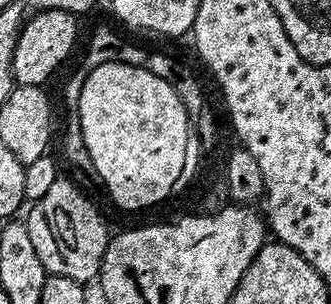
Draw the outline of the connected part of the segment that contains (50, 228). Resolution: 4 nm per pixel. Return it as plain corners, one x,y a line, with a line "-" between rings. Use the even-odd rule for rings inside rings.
60,177
43,199
30,204
31,212
25,216
33,249
37,249
37,257
41,257
43,268
53,275
73,277
81,284
98,276
109,242
107,223
102,213
90,202
94,203
74,183

